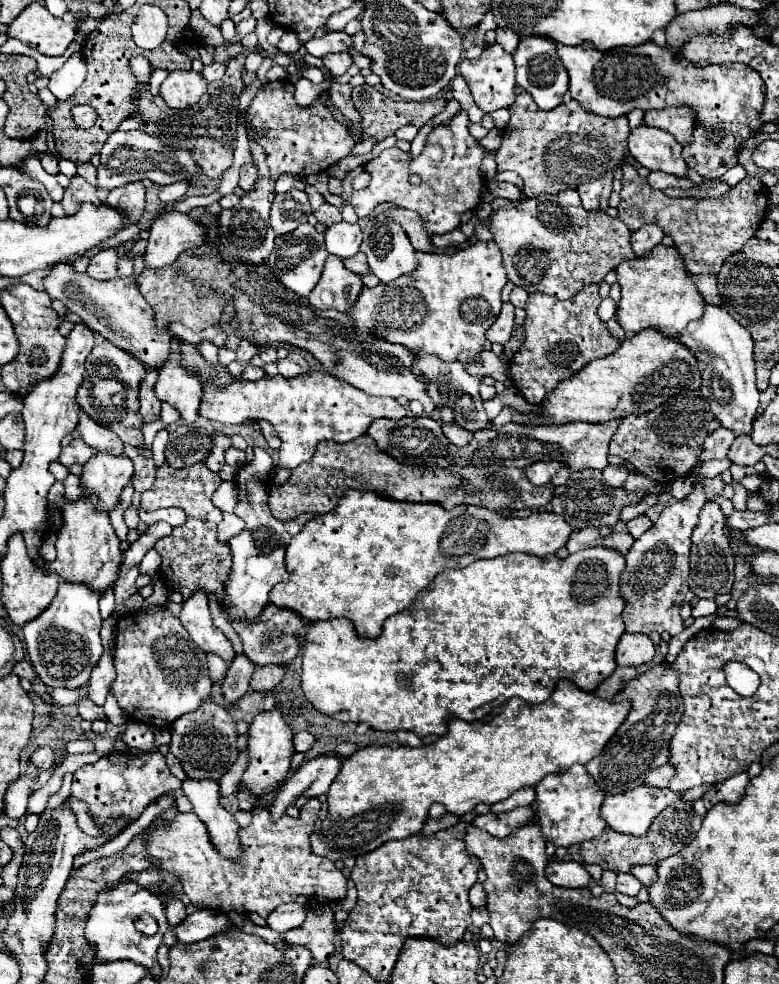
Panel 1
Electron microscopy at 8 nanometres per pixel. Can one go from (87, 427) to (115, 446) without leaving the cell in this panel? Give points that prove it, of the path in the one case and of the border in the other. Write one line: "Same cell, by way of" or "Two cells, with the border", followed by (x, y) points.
Same cell, by way of (101, 440)

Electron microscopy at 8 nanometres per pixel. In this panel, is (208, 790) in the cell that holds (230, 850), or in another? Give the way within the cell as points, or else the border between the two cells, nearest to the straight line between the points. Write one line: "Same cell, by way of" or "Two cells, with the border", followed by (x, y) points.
Same cell, by way of (214, 823)

